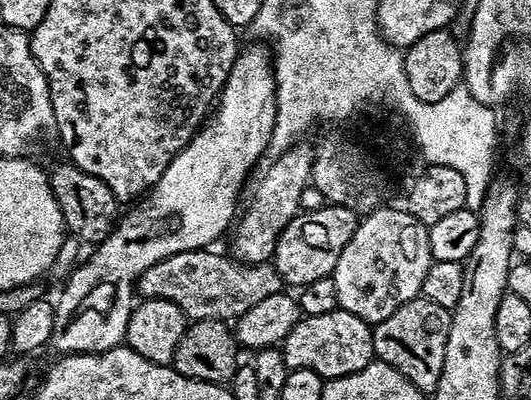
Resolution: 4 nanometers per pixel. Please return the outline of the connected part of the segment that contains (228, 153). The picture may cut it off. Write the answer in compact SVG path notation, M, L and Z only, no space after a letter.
M255 43L252 47L244 46L239 52L239 56L235 58L235 64L233 69L229 73L229 77L225 81L223 91L219 94L217 100L217 106L214 108L213 114L204 122L203 126L200 127L199 132L191 138L189 145L185 145L185 149L181 149L181 153L177 153L177 157L173 157L173 161L169 161L169 165L165 169L165 173L161 173L159 180L155 182L154 187L151 188L150 192L144 194L142 198L134 204L135 207L131 212L124 214L120 218L119 222L116 223L115 228L109 233L109 237L105 237L105 241L101 241L94 248L95 251L91 255L91 259L84 258L82 262L78 264L66 276L65 282L67 284L63 287L63 292L60 293L59 299L54 300L55 304L55 334L53 336L54 342L60 343L64 348L62 349L67 353L82 353L90 351L92 349L103 349L108 346L109 340L107 335L111 338L110 342L115 345L122 344L124 342L127 333L127 322L131 316L133 310L133 302L131 303L131 291L133 295L133 288L136 286L140 276L143 275L145 269L149 269L153 265L157 265L157 261L161 261L165 257L169 257L173 253L185 253L186 251L201 251L212 246L211 243L214 239L219 239L223 235L223 230L232 223L236 218L235 215L235 198L239 195L239 190L243 187L243 182L247 179L247 174L255 167L255 162L260 158L264 158L267 142L271 139L273 133L273 125L275 124L275 69L273 66L273 51L270 46L262 47L261 44Z

